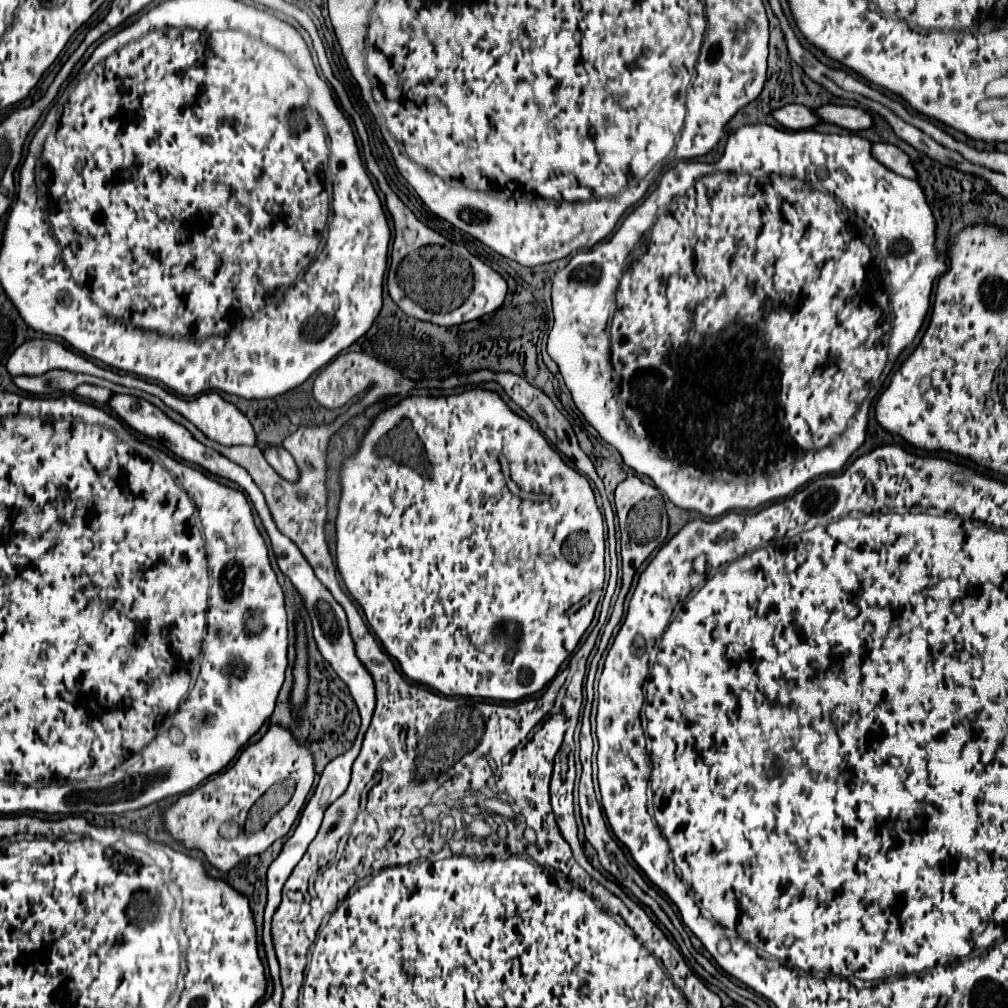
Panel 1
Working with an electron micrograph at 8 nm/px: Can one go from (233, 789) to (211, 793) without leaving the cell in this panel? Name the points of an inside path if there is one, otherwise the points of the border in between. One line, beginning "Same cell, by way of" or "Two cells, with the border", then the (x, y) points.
Same cell, by way of (222, 792)

